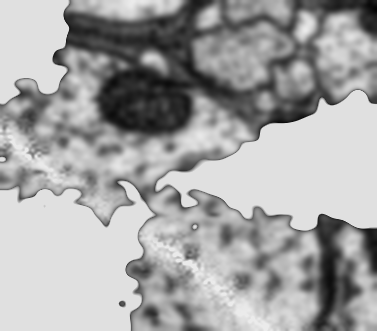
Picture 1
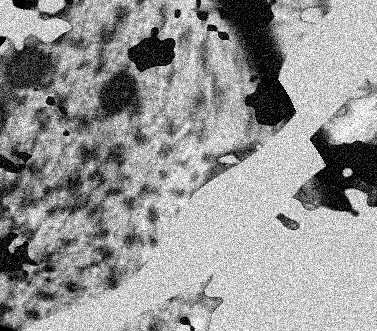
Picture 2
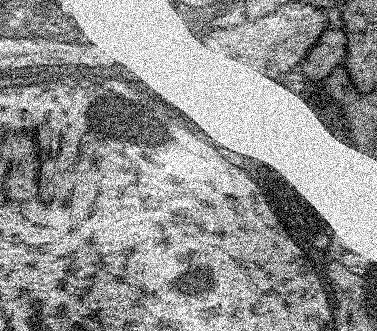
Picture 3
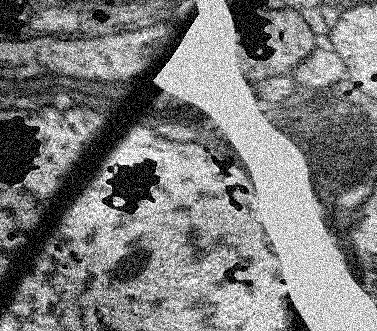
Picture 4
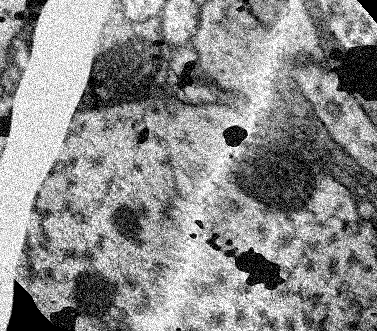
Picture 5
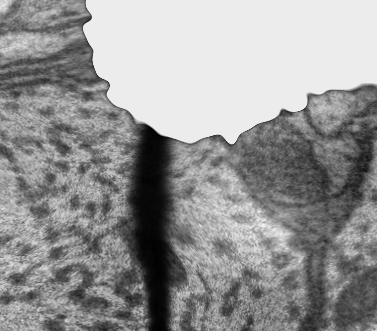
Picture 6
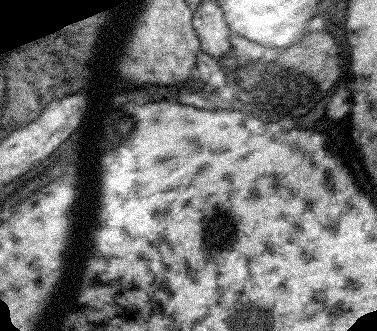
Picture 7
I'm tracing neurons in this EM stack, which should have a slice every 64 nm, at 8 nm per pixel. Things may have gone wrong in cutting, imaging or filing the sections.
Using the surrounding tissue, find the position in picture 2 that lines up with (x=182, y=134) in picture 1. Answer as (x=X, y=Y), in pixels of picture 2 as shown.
(x=225, y=147)

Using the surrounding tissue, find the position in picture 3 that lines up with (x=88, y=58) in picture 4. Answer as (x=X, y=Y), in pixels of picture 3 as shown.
(x=81, y=55)

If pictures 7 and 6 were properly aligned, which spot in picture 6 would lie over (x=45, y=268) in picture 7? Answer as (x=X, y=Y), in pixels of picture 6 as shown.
(x=15, y=143)

